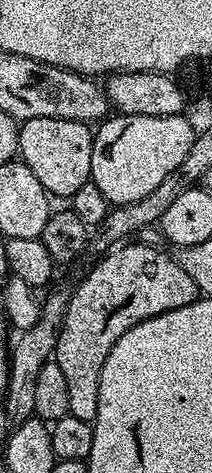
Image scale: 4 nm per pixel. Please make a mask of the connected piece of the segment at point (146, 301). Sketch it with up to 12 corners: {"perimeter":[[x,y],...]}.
{"perimeter":[[117,245],[71,291],[54,361],[96,421],[102,364],[196,301],[171,253]]}

